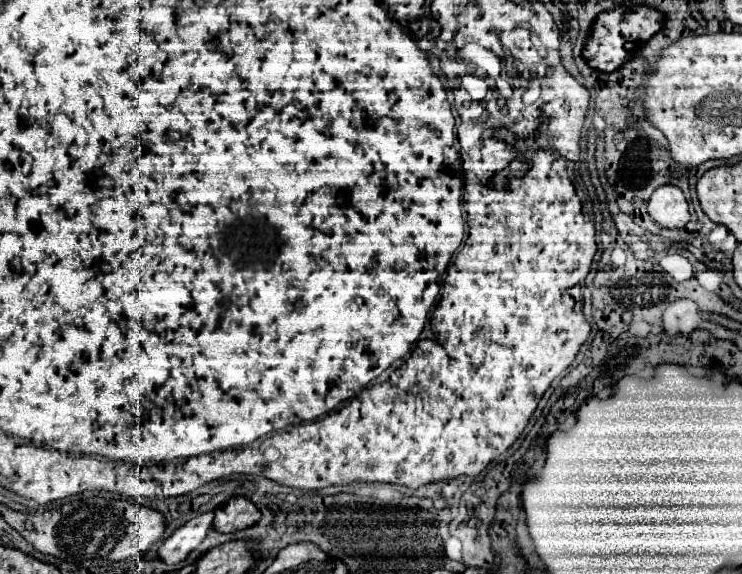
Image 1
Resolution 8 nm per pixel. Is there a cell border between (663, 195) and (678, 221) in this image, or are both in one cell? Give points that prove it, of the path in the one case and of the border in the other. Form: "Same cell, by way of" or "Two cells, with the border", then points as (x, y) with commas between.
Same cell, by way of (663, 213)

